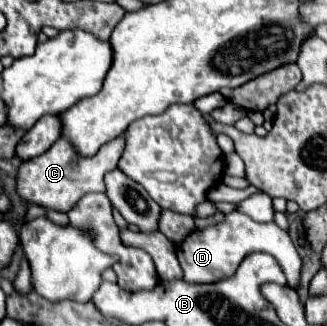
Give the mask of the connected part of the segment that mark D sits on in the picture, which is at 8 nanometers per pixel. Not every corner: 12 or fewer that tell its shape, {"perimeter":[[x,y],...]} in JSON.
{"perimeter":[[240,212],[176,244],[184,280],[230,278],[244,256],[298,254],[286,230]]}

